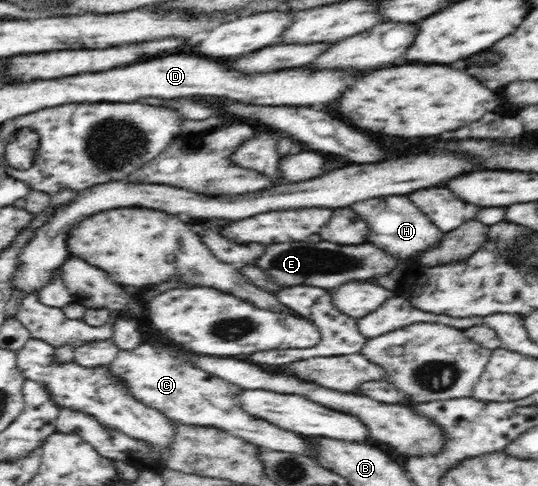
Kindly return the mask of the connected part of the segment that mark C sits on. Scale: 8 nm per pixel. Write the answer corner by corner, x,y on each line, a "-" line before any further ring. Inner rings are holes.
144,340
134,350
119,350
114,361
109,364
109,371
117,380
123,382
125,389
146,406
155,408
173,422
194,426
208,426
220,428
237,436
246,442
262,446
278,452
298,452
304,456
315,458
315,454
308,454
308,440
294,432
286,432
266,420
258,420
248,416
240,410
238,400
234,394
240,392
238,386
226,384
218,380
218,376
210,376
202,370
192,368
186,364
174,348
154,348

